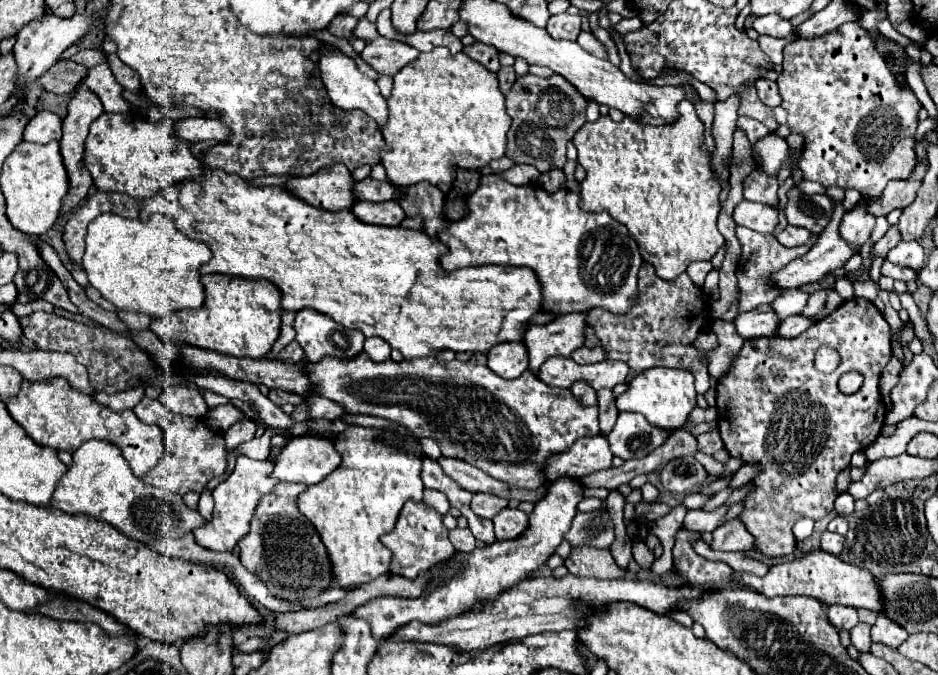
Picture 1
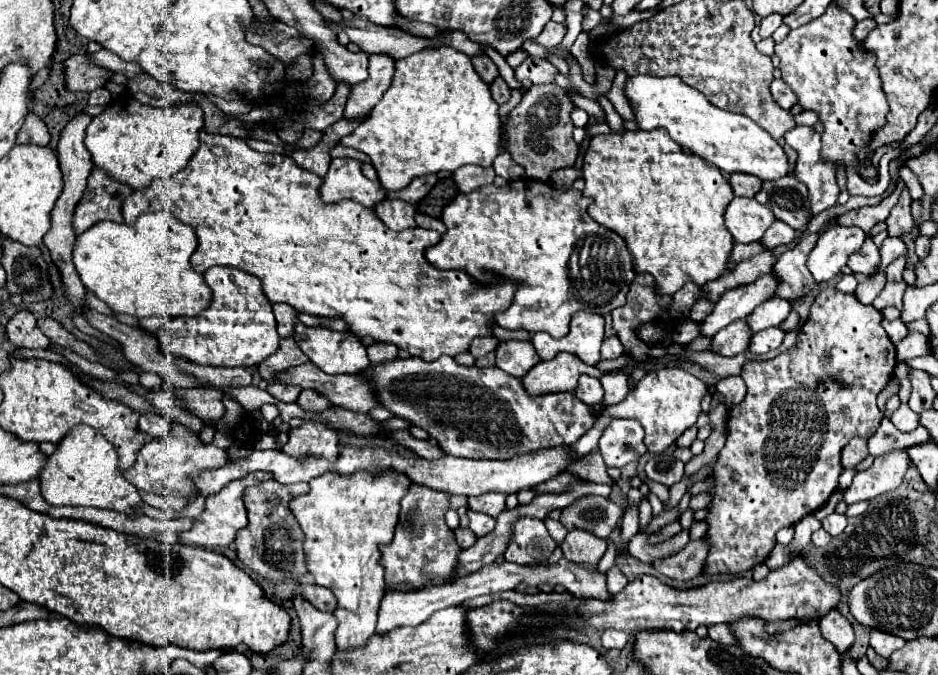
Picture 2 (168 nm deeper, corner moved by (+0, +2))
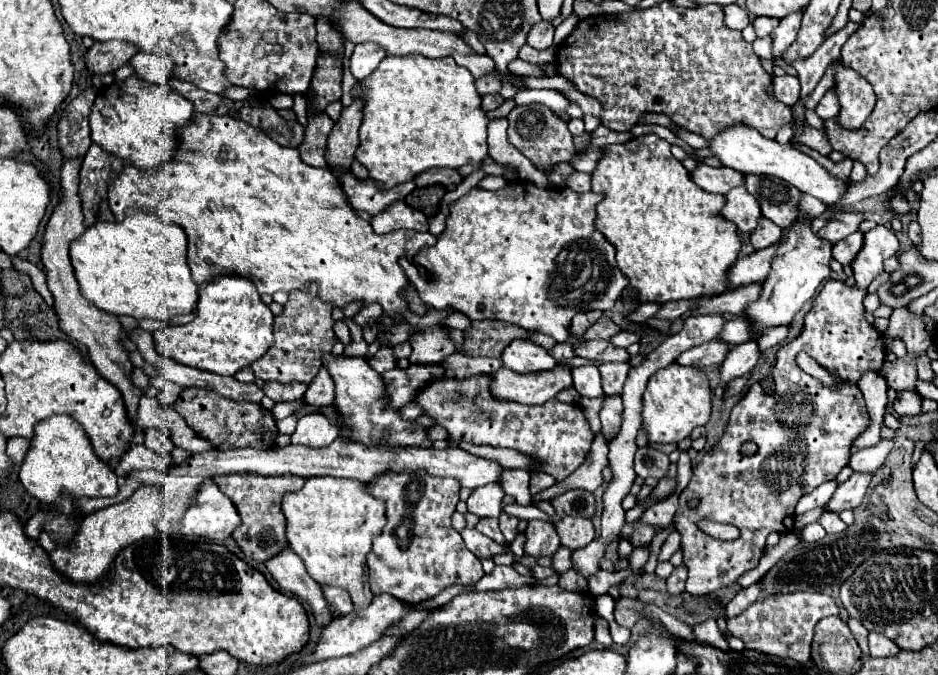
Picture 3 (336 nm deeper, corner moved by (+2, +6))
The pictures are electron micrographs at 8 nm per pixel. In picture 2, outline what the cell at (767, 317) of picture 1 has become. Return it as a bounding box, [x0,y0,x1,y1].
[711,318,753,356]

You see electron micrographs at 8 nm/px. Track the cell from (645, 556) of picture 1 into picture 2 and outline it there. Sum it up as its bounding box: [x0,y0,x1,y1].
[651,538,709,580]

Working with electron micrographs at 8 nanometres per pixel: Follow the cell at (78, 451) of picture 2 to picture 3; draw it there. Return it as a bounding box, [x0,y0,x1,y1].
[19,414,119,504]

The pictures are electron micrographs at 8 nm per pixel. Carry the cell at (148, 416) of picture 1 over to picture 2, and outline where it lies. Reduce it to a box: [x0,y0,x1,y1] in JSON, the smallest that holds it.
[139,414,171,438]

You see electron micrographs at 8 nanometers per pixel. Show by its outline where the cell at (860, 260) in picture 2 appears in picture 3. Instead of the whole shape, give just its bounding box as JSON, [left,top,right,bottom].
[833,232,863,266]

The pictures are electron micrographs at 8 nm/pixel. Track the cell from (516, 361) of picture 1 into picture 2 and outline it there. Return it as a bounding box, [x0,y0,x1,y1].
[495,340,541,378]

